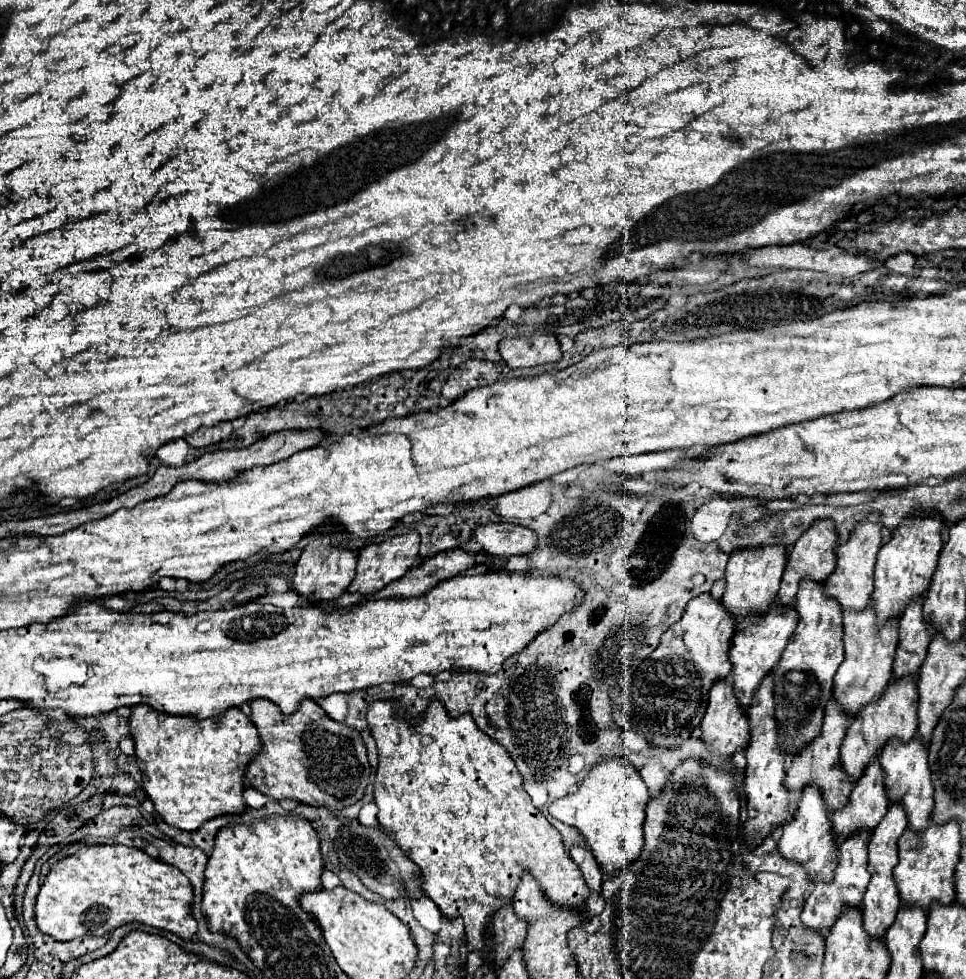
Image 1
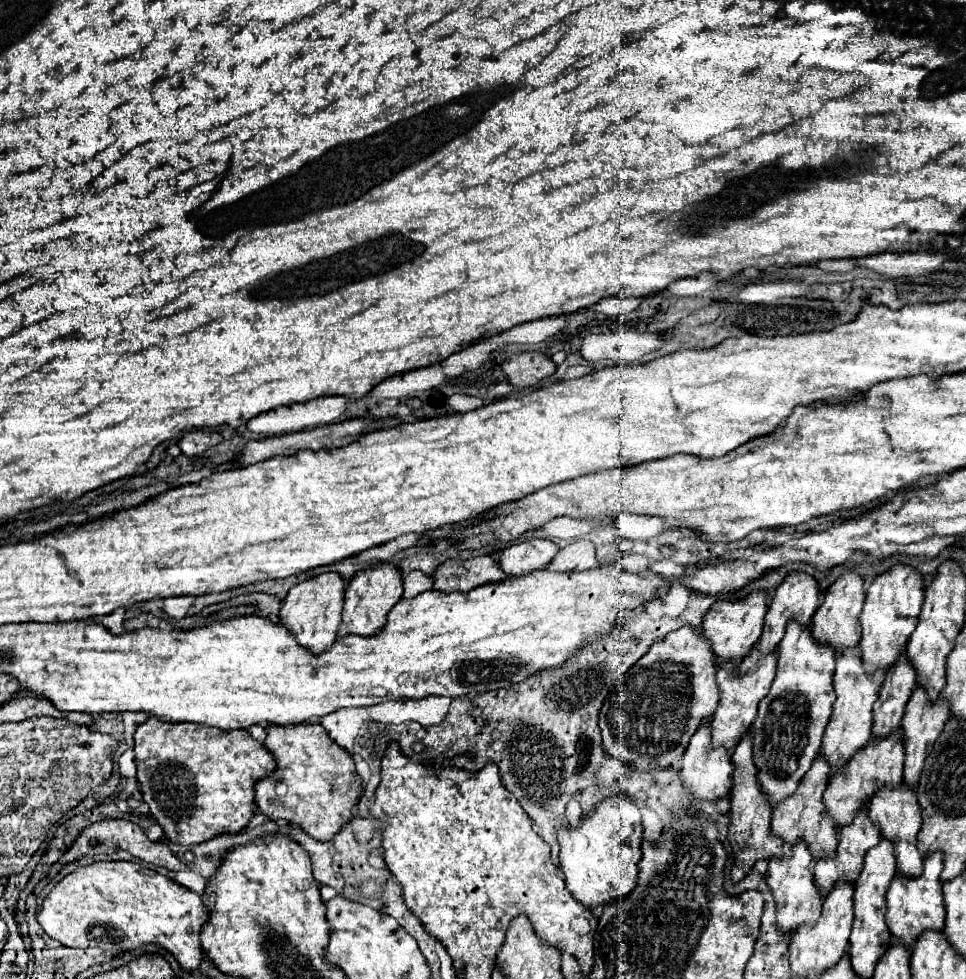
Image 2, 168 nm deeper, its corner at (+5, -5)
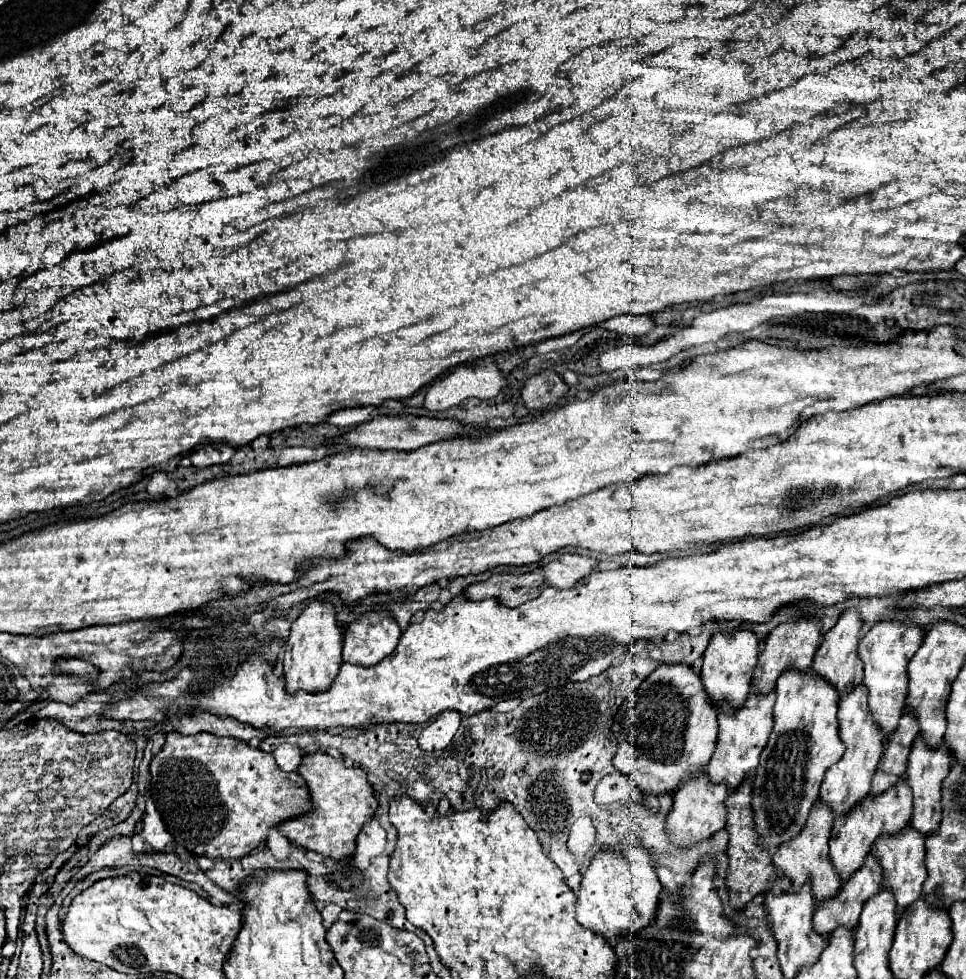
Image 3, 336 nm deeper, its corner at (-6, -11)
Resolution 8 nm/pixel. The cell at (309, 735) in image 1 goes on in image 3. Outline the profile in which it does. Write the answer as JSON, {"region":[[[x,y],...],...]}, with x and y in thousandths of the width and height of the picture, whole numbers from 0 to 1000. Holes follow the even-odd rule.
{"region":[[[331,766],[323,770],[315,770],[308,789],[317,797],[317,803],[321,807],[323,827],[319,827],[319,831],[311,831],[306,836],[290,840],[286,844],[288,850],[296,854],[300,860],[306,860],[319,868],[327,868],[333,874],[346,878],[362,878],[369,866],[371,850],[381,838],[385,838],[391,825],[379,789],[371,782],[360,784],[356,776]]]}

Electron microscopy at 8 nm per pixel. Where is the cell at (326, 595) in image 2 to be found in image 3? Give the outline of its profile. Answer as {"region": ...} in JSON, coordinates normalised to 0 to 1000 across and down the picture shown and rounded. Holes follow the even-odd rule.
{"region":[[[323,613],[300,641],[294,668],[296,705],[331,707],[337,705],[354,680],[354,641],[350,639],[348,623],[340,613]]]}

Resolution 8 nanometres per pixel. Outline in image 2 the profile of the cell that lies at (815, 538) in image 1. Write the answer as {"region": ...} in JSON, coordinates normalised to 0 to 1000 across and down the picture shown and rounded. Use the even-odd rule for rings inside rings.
{"region":[[[821,584],[813,590],[813,594],[802,603],[802,609],[798,613],[798,619],[792,627],[792,639],[790,639],[790,648],[784,656],[784,664],[788,668],[798,668],[804,664],[804,658],[808,656],[811,648],[813,648],[813,639],[823,633],[827,635],[831,641],[840,639],[840,631],[842,631],[842,625],[848,621],[850,617],[850,607],[848,607],[848,601],[844,597],[844,590],[837,588],[837,586],[831,586],[831,584]]]}

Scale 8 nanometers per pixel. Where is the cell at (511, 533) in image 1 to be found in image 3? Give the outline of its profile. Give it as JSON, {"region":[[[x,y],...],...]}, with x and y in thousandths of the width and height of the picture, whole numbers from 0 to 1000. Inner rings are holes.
{"region":[[[576,566],[573,572],[559,578],[565,599],[592,601],[596,592],[609,588],[617,578],[617,572],[600,566]]]}

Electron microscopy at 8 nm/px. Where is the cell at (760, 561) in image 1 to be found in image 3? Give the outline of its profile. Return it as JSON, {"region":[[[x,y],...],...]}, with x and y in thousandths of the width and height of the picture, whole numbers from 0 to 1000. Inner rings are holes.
{"region":[[[749,641],[737,650],[727,670],[727,697],[737,717],[747,719],[749,715],[756,715],[756,721],[766,721],[766,717],[772,715],[772,711],[776,709],[778,701],[776,697],[781,680],[785,676],[785,666],[787,666],[787,652],[778,644]]]}

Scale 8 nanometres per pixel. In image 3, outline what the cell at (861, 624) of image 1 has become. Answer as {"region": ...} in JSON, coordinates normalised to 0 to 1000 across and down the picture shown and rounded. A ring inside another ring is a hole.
{"region":[[[884,701],[880,707],[872,709],[870,721],[867,721],[867,737],[870,737],[870,756],[876,762],[874,772],[857,784],[853,791],[853,799],[849,805],[849,817],[861,823],[865,831],[874,831],[890,819],[901,809],[901,799],[907,789],[909,776],[915,768],[915,748],[905,737],[905,731],[899,723],[899,705],[896,701]]]}

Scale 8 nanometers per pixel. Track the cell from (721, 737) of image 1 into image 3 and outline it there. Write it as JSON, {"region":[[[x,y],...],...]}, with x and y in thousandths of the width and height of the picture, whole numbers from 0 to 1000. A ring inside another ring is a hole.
{"region":[[[731,787],[708,793],[708,799],[704,801],[702,809],[698,809],[698,823],[689,834],[689,846],[696,860],[702,864],[716,864],[729,856],[735,856],[745,846],[749,846],[754,836],[754,825],[749,817],[754,815],[754,811],[756,811],[756,805],[749,799],[737,801],[733,797]]]}

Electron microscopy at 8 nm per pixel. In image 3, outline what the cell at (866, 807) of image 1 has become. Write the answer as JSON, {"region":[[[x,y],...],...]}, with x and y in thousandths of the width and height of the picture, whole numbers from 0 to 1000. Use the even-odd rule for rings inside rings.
{"region":[[[901,870],[896,876],[894,876],[894,883],[870,905],[867,913],[849,921],[845,925],[845,934],[843,934],[843,942],[845,942],[845,950],[849,950],[853,956],[857,956],[865,946],[878,946],[878,948],[886,948],[888,944],[888,936],[890,936],[890,930],[894,925],[894,921],[899,917],[903,917],[905,913],[909,913],[911,909],[911,903],[913,903],[913,885],[911,885],[911,878],[907,876],[905,870]]]}

